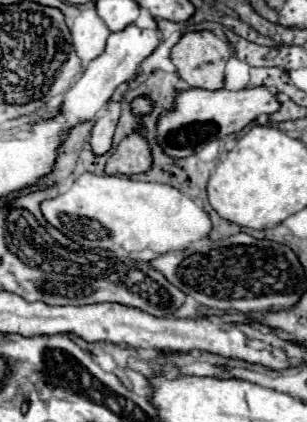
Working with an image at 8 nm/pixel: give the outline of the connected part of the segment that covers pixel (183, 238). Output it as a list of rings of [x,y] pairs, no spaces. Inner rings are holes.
[[[85,172],[73,182],[71,190],[57,198],[43,200],[41,212],[51,226],[73,242],[109,252],[137,252],[145,248],[171,252],[205,238],[211,230],[211,220],[205,210],[177,188],[139,182],[127,176],[97,176]]]

